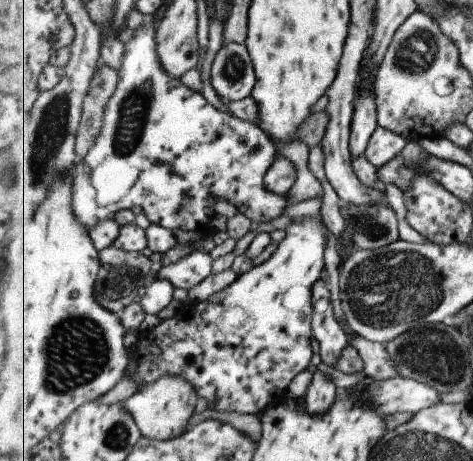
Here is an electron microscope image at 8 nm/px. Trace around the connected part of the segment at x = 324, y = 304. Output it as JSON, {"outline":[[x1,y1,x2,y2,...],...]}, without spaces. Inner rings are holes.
{"outline":[[320,279,313,285,312,327,322,362,335,369,350,340,335,316,331,290]]}

